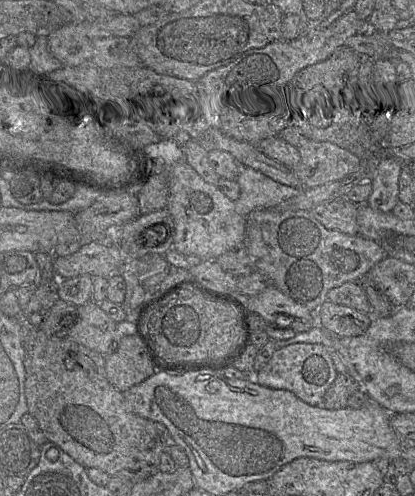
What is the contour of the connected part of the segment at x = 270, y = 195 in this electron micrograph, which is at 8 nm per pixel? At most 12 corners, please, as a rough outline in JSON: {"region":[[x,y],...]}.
{"region":[[240,162],[234,204],[243,217],[275,208],[303,189]]}

